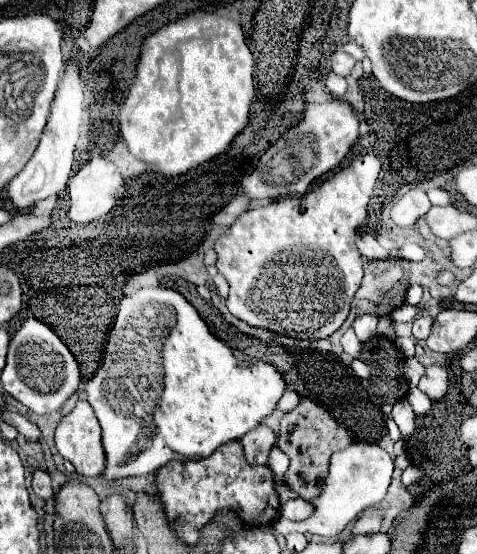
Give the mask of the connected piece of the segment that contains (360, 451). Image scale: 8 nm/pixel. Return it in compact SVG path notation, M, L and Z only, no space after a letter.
M354 442L348 448L334 452L330 458L330 472L324 478L324 484L320 488L320 494L312 500L308 500L314 506L314 512L302 520L302 522L290 521L280 517L274 523L274 528L280 534L288 532L300 532L300 534L316 534L316 536L326 536L326 538L336 538L346 530L346 526L356 520L356 516L370 508L376 506L378 502L384 500L386 490L390 486L394 472L394 460L386 450L382 450L378 444L368 444L368 442Z

